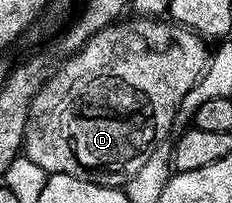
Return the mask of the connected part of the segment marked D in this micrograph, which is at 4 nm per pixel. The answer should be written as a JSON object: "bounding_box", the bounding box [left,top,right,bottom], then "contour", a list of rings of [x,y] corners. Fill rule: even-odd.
{"bounding_box":[22,17,208,187],"contour":[[[132,17],[123,21],[113,22],[103,28],[102,31],[96,32],[84,44],[77,53],[65,56],[64,61],[56,68],[53,68],[48,74],[44,86],[36,92],[36,97],[32,104],[28,106],[28,126],[24,129],[24,144],[22,146],[23,156],[28,157],[38,167],[42,167],[45,173],[65,173],[74,175],[78,179],[93,181],[99,185],[110,185],[113,187],[124,187],[132,176],[138,171],[144,163],[148,154],[160,141],[169,136],[168,132],[173,132],[175,123],[175,113],[179,111],[179,105],[184,99],[184,95],[194,87],[200,80],[207,67],[208,50],[204,44],[205,40],[198,34],[187,28],[179,28],[172,36],[173,26],[169,22],[162,22],[157,18]]]}

